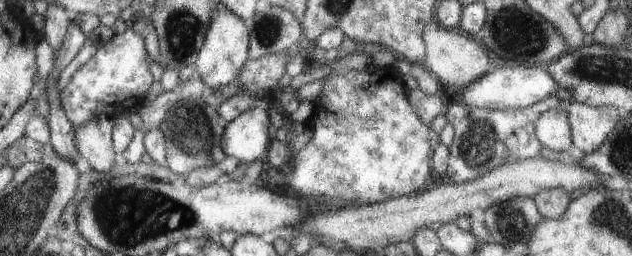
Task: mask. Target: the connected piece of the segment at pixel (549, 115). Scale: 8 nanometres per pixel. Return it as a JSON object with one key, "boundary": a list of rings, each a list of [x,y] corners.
{"boundary":[[[559,107],[546,110],[534,124],[534,137],[543,148],[565,150],[571,143],[566,114]]]}

